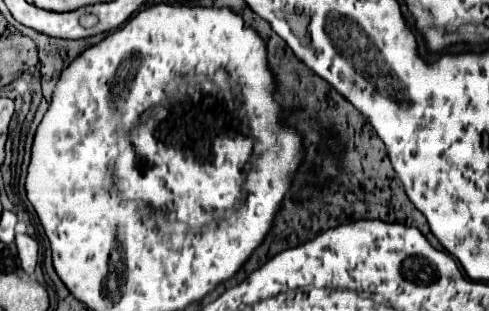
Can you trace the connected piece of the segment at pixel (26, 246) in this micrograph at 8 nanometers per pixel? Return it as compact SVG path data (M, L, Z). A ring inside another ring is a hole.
M16 235L16 247L18 247L18 257L22 261L22 269L26 273L34 273L36 263L38 263L38 243L30 235Z

